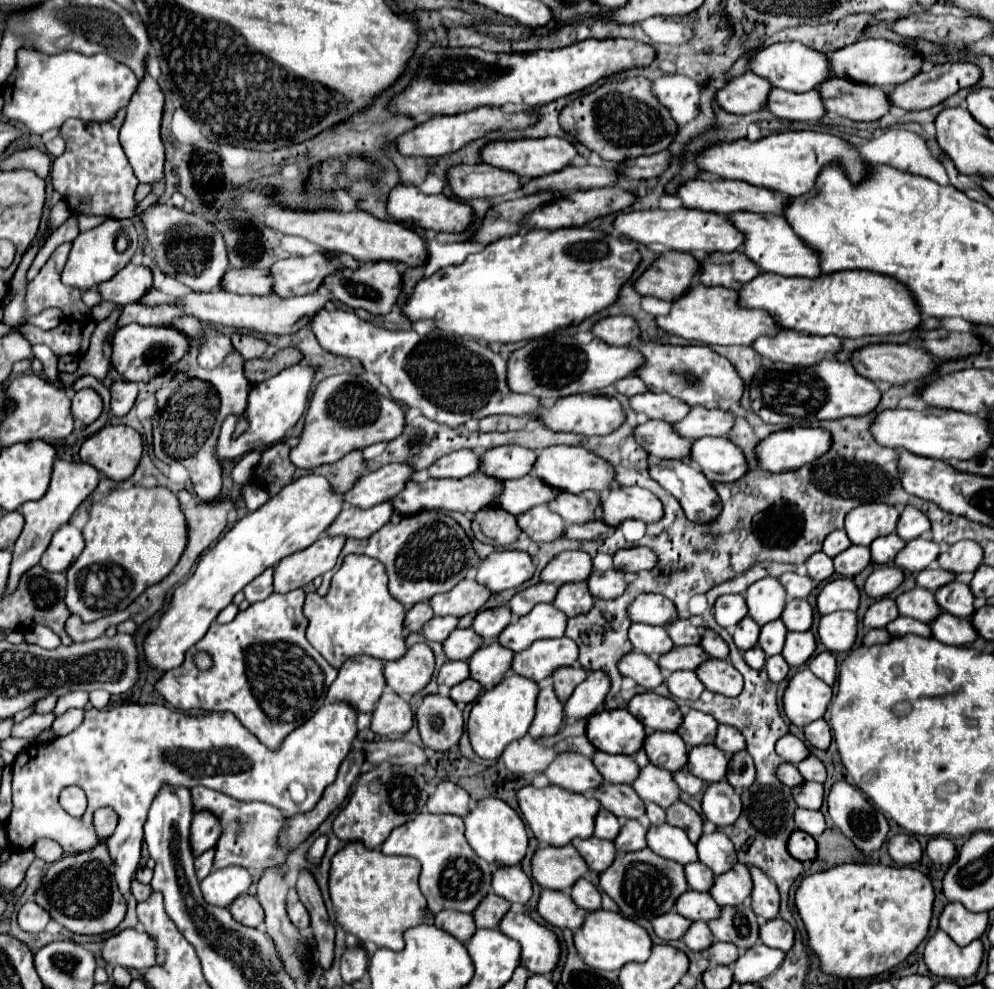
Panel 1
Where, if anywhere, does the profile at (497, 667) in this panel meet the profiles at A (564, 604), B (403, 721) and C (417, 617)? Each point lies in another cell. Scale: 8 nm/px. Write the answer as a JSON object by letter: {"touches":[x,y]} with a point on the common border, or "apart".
{"A":"apart","B":"apart","C":"apart"}

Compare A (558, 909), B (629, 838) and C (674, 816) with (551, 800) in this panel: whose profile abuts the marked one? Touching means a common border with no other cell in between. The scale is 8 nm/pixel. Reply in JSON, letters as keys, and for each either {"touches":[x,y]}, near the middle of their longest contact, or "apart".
{"A":"apart","B":"apart","C":"apart"}

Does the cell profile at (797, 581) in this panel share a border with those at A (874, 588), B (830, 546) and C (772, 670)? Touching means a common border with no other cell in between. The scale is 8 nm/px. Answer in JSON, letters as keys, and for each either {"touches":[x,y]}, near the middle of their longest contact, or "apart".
{"A":"apart","B":"apart","C":"apart"}

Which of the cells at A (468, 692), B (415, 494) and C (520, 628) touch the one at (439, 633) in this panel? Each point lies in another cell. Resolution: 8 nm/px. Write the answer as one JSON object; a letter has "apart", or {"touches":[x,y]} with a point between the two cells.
{"A":"apart","B":"apart","C":"apart"}

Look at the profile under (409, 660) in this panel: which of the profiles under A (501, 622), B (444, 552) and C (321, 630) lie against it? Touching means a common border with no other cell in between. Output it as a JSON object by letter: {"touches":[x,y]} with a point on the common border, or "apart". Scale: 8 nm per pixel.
{"A":"apart","B":"apart","C":{"touches":[397,658]}}

